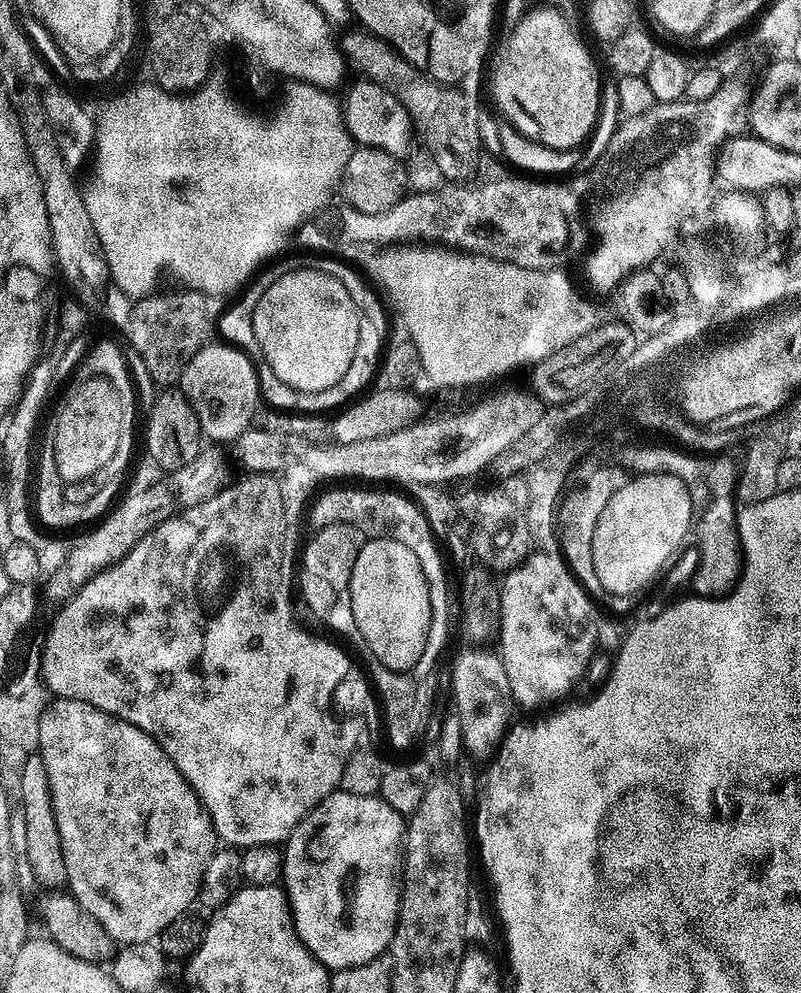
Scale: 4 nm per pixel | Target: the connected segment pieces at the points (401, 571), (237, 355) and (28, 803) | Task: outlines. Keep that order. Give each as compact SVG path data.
M365 539L362 550L358 550L358 562L354 562L354 574L350 574L350 602L354 620L360 631L361 641L370 651L371 659L378 659L383 666L396 672L410 672L426 647L426 638L430 631L431 606L434 603L433 592L426 586L422 566L407 546L393 540Z
M223 342L205 344L203 348L198 350L198 354L194 354L194 358L190 358L186 370L180 375L178 388L190 402L190 406L200 423L200 431L207 439L209 436L212 440L232 440L232 442L236 442L239 441L243 432L253 427L254 412L261 403L260 383L256 377L255 364L239 348L233 348L231 344Z
M38 754L26 760L22 771L21 798L19 807L22 809L24 836L26 838L26 858L29 859L28 870L37 884L60 886L67 881L66 858L62 854L62 838L58 832L56 810L52 805L52 787L46 774L46 762Z

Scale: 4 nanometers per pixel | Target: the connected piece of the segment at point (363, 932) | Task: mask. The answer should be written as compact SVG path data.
M334 791L289 834L282 845L282 887L288 893L292 921L302 943L330 970L362 966L390 946L400 909L400 881L404 879L406 820L379 795Z

